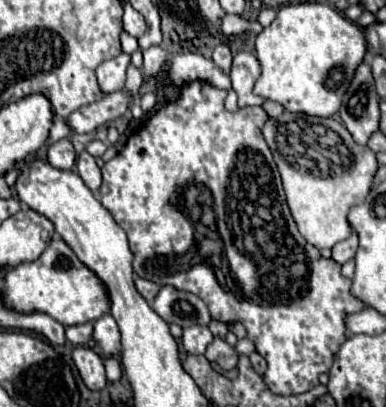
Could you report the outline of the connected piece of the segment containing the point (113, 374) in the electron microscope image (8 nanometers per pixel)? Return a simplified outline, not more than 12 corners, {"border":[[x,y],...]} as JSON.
{"border":[[104,356],[106,376],[110,382],[118,382],[122,376],[120,362]]}

